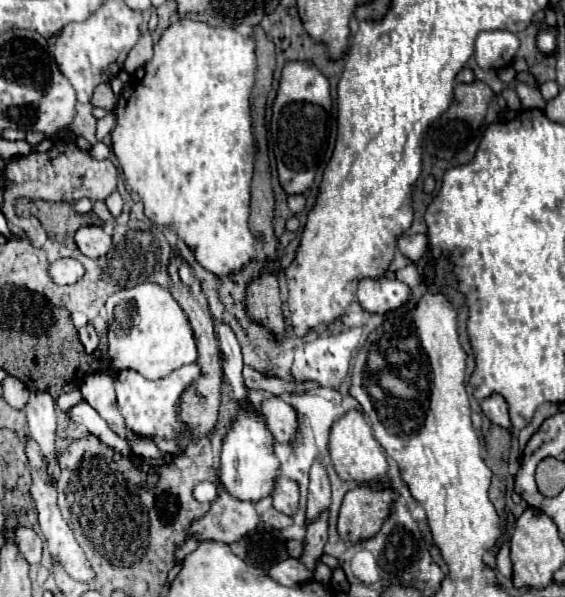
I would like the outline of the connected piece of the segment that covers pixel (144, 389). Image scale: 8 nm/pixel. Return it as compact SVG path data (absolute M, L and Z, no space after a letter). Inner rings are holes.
M190 364L174 370L170 376L162 380L146 380L142 374L134 370L120 370L116 378L116 396L118 396L118 410L124 416L126 428L142 438L164 438L164 440L178 440L186 438L186 424L178 422L178 402L180 396L192 386L200 376L200 364Z

